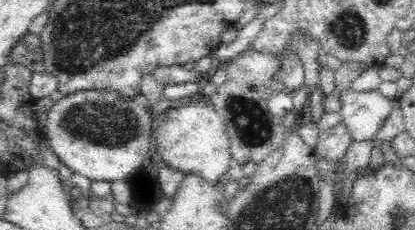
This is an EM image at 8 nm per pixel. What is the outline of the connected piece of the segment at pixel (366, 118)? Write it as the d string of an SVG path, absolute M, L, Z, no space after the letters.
M348 89L339 94L339 101L341 120L350 131L353 141L367 141L376 137L384 119L395 106L395 101L381 94L379 89Z

